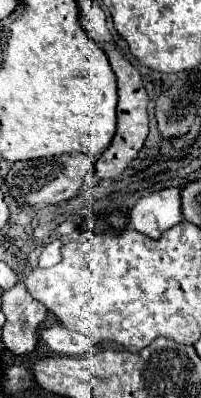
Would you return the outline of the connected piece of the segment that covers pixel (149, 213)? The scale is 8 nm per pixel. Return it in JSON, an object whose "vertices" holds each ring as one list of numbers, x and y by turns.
{"vertices":[[166,188,142,196,130,210,134,230,158,240,174,224,182,222,182,202,178,188]]}

